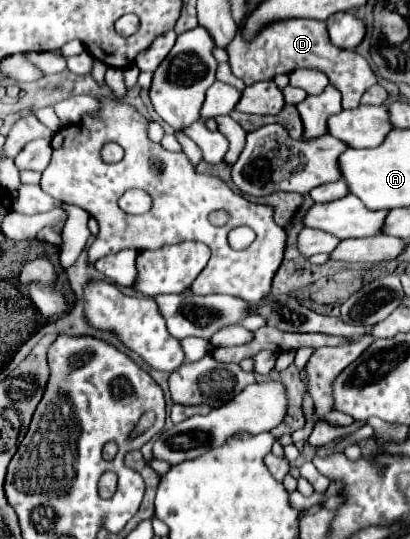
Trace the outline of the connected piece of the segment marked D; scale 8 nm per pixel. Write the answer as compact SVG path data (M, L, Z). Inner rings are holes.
M291 19L283 23L275 23L271 27L265 27L259 33L259 39L253 39L251 43L241 41L241 33L233 39L231 47L227 47L231 71L235 77L243 79L245 85L253 85L257 81L273 81L277 75L293 73L299 67L313 67L323 71L331 85L335 85L343 95L343 109L355 109L359 107L359 101L363 93L377 83L375 73L371 71L369 63L357 55L351 49L335 47L329 41L327 29L323 21L311 21L311 19Z

